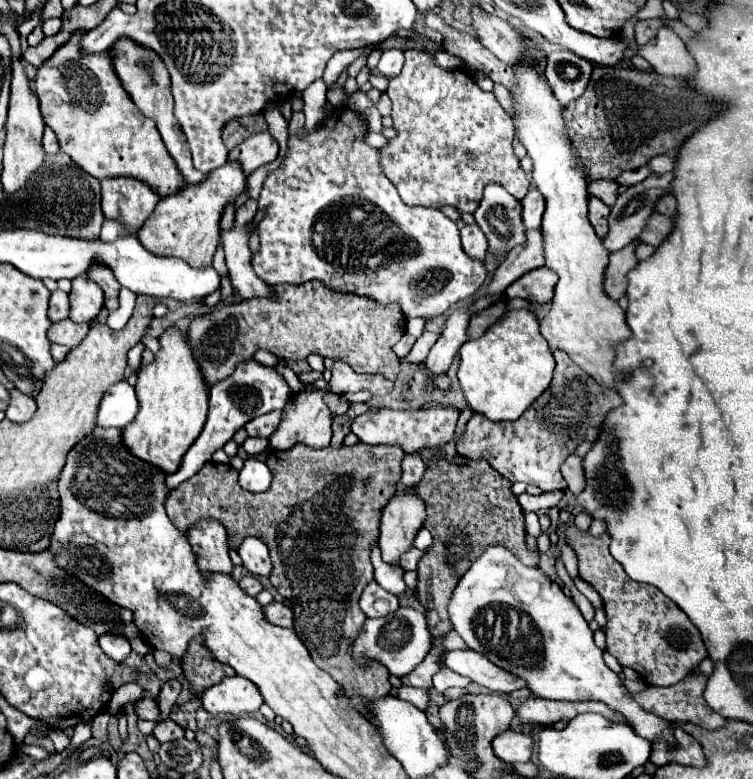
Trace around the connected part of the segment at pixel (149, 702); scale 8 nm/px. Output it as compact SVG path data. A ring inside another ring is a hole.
M140 699L134 703L136 715L140 719L150 719L150 721L160 721L160 709L154 699Z

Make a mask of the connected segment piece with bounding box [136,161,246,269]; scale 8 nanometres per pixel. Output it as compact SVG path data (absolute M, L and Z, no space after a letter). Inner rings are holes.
M228 161L220 169L214 169L208 181L202 181L200 185L188 185L176 195L162 197L152 215L146 219L146 223L138 229L136 237L142 247L154 255L180 257L196 269L210 267L220 239L222 209L226 203L234 201L244 191L244 187L246 177L240 165Z

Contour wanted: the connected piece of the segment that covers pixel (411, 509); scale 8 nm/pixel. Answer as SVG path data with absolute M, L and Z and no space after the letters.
M414 489L392 497L392 501L384 507L378 537L382 559L386 563L400 567L400 557L412 549L414 537L424 525L424 519L424 503L420 503Z

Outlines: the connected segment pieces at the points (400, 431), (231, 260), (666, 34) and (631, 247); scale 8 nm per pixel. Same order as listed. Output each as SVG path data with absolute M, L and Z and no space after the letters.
M432 407L432 409L410 409L410 411L390 411L380 409L380 413L364 413L352 421L352 433L358 435L362 443L368 445L396 445L404 453L418 453L424 449L438 451L454 437L454 427L460 411L450 407Z
M248 199L244 205L236 209L236 219L232 229L222 231L222 247L226 253L226 263L230 269L230 279L232 287L238 291L240 299L250 299L250 297L270 297L274 291L270 289L268 283L264 283L260 277L256 277L252 265L250 265L250 247L248 247L248 223L254 219L258 211L258 201Z
M662 27L656 39L648 41L640 47L640 53L632 55L644 57L660 75L690 77L692 73L696 73L694 57L690 55L686 43L670 27Z
M636 239L628 243L624 249L610 253L610 265L606 269L606 279L604 279L604 289L612 299L620 299L626 293L624 283L628 285L628 273L638 265L636 259L636 247L642 241Z

